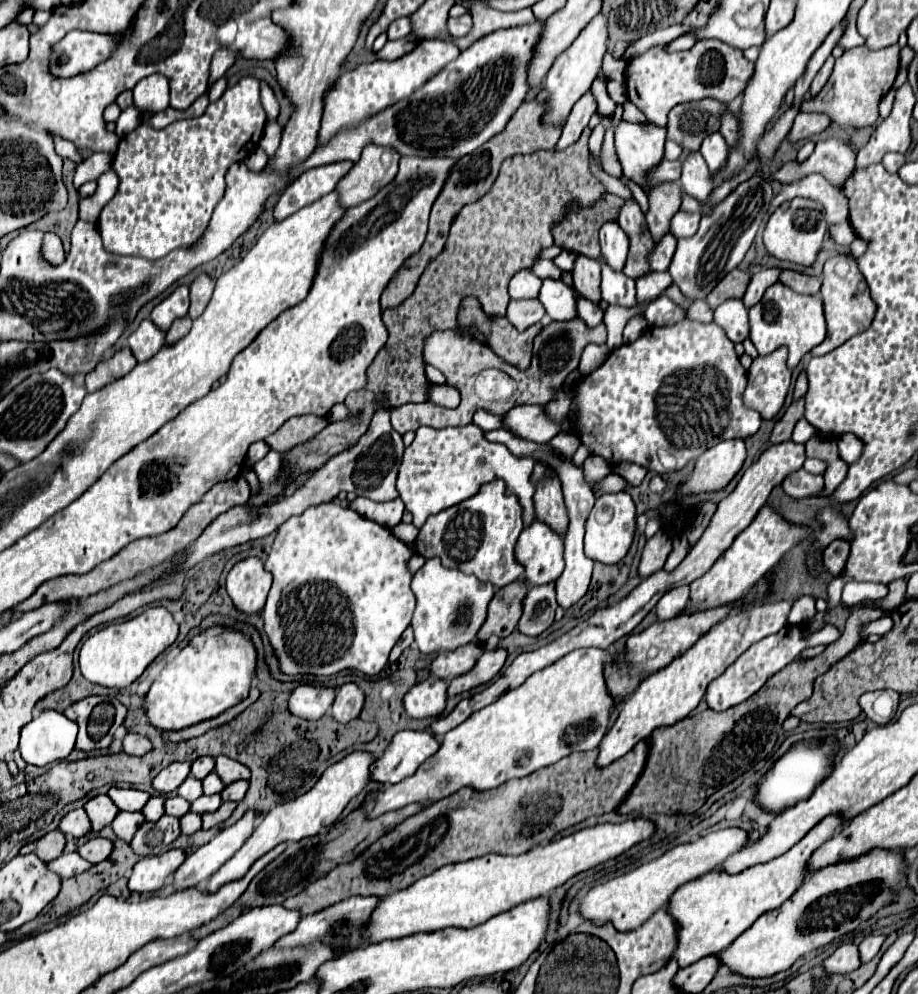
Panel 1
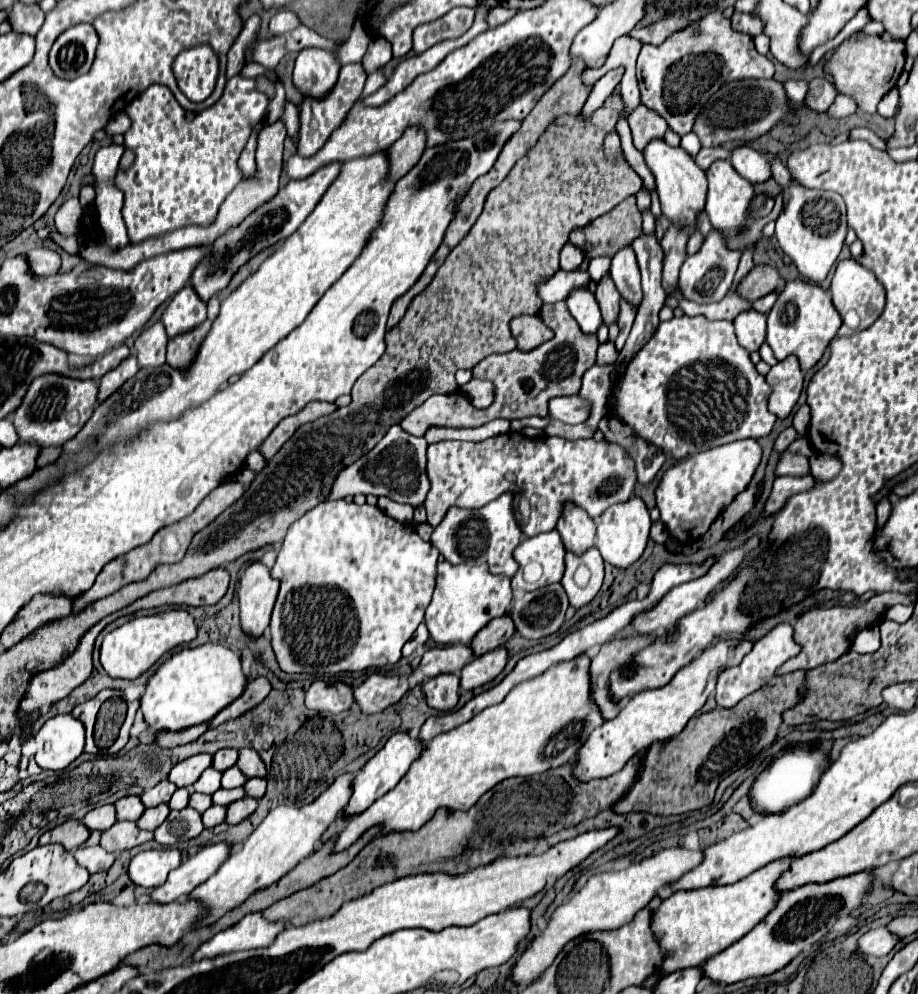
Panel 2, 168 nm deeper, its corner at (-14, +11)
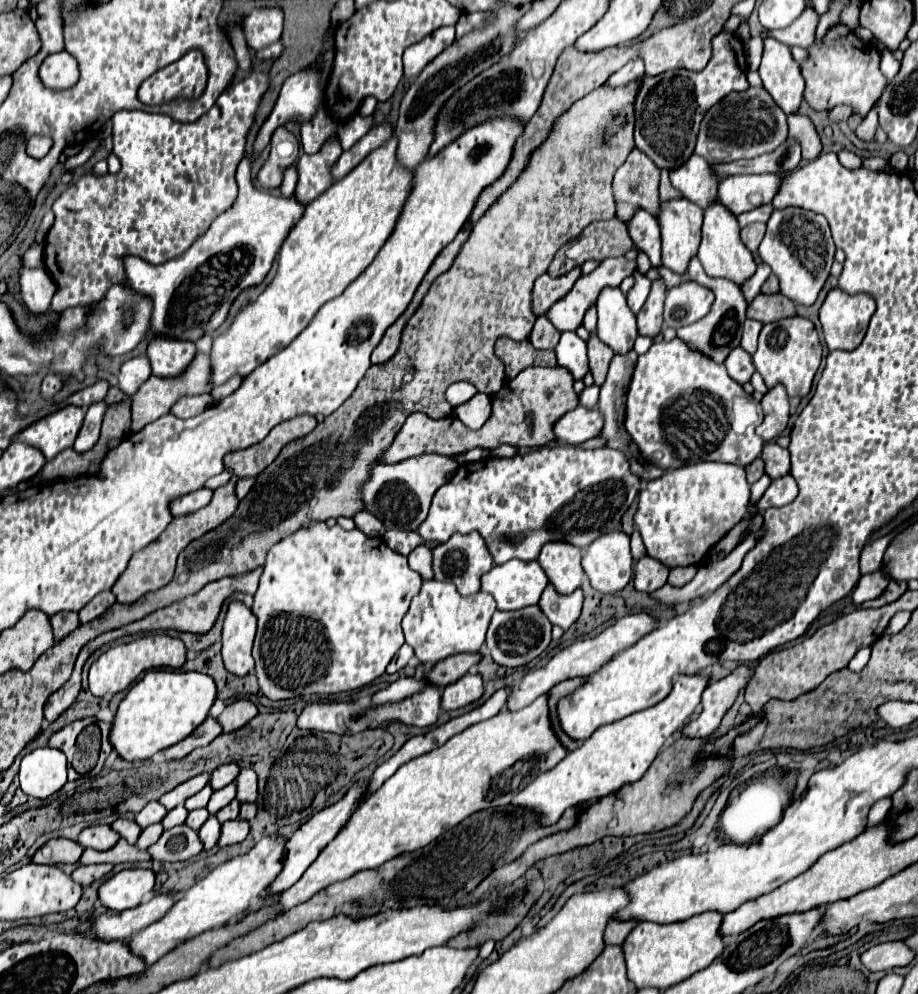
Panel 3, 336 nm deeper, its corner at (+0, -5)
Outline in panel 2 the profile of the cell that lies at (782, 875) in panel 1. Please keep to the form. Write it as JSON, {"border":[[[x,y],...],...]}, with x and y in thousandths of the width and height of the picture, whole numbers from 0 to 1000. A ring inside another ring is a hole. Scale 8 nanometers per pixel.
{"border":[[[862,863],[840,867],[796,891],[761,893],[759,897],[733,897],[731,903],[722,905],[709,920],[709,936],[722,958],[720,980],[764,972],[768,966],[820,936],[840,918],[842,909],[846,909],[849,901],[840,897],[840,889],[844,889],[844,881],[849,881],[849,877],[853,877],[853,873],[862,867]]]}

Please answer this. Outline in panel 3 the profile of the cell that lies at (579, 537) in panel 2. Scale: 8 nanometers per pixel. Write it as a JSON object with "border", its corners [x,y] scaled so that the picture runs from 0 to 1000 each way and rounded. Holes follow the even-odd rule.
{"border":[[[598,545],[592,549],[587,561],[589,571],[594,573],[598,586],[605,590],[611,598],[622,598],[626,592],[631,592],[635,581],[633,571],[633,553],[629,549],[622,549],[620,545]]]}

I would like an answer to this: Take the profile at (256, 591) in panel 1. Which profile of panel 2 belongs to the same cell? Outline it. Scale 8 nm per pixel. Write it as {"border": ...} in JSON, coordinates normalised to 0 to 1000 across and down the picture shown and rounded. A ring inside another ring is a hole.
{"border":[[[278,565],[267,571],[258,600],[263,610],[263,634],[269,640],[282,642],[289,638],[302,596],[304,586],[295,581],[293,571],[289,571],[284,565]]]}

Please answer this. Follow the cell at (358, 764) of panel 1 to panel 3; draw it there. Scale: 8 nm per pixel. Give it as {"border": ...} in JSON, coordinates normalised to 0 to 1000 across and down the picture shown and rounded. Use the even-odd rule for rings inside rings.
{"border":[[[306,839],[286,841],[269,859],[256,861],[239,869],[236,873],[232,873],[221,885],[217,885],[210,893],[206,893],[175,926],[167,928],[164,932],[147,940],[141,946],[143,956],[156,962],[160,972],[164,972],[175,962],[193,954],[193,950],[199,950],[202,946],[208,946],[210,942],[217,942],[219,938],[225,938],[258,926],[258,922],[267,920],[273,907],[284,903],[284,899],[306,879],[310,849],[313,849],[313,841],[306,841]]]}

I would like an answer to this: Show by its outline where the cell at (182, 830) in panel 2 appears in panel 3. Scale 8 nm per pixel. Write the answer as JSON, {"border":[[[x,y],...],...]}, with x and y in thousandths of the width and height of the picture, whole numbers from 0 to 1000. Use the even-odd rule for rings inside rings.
{"border":[[[197,829],[186,835],[180,835],[175,843],[160,853],[164,863],[175,867],[193,867],[193,865],[206,865],[215,861],[221,855],[221,849],[212,835]]]}

